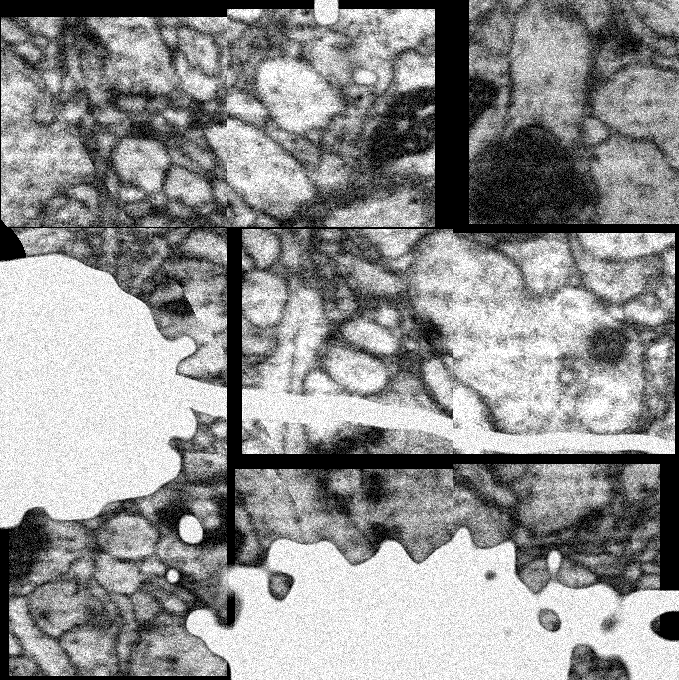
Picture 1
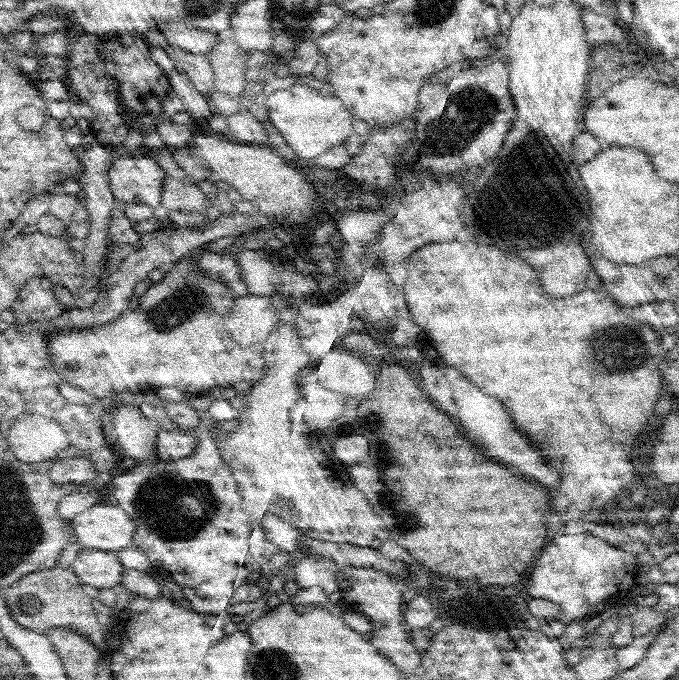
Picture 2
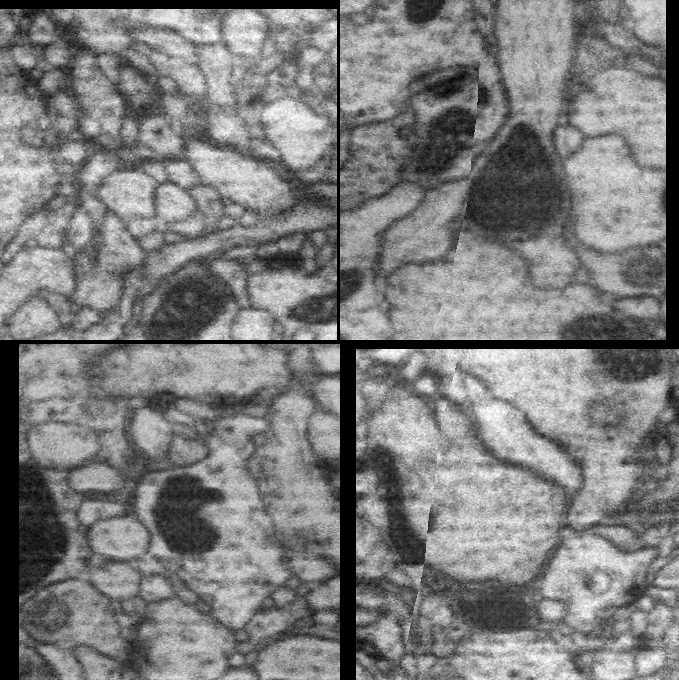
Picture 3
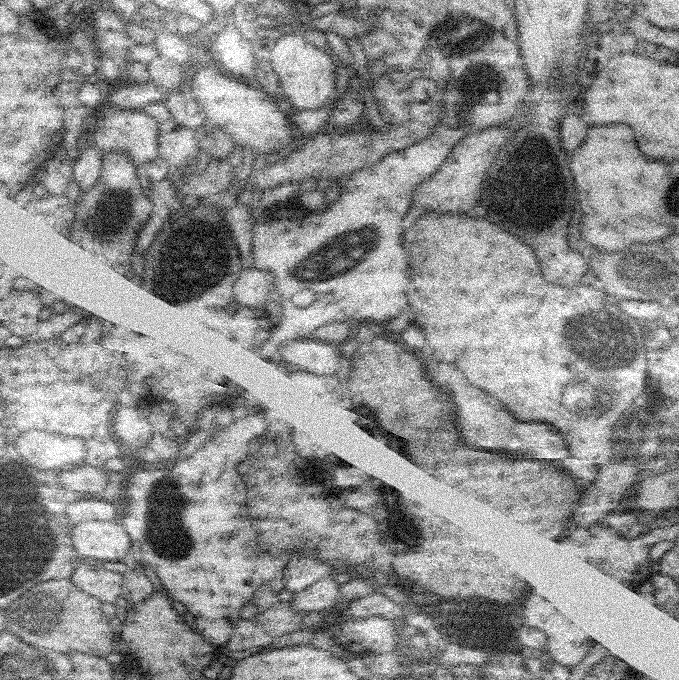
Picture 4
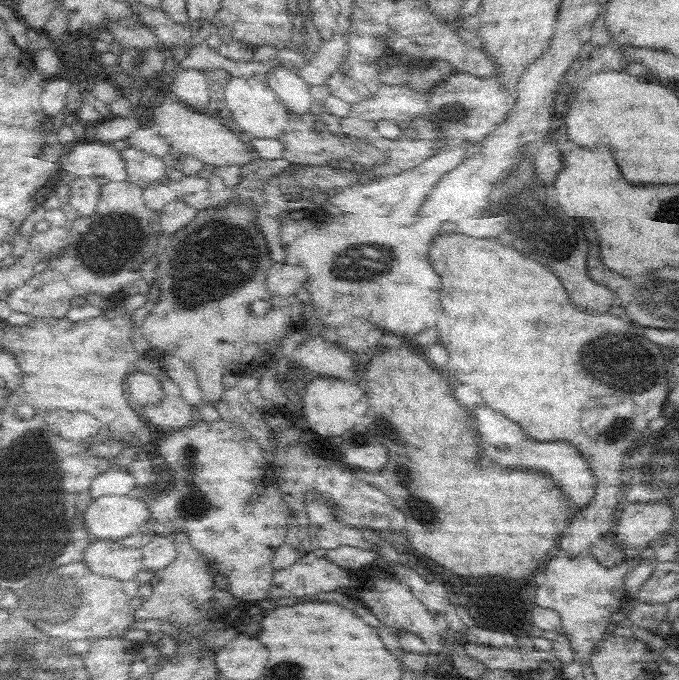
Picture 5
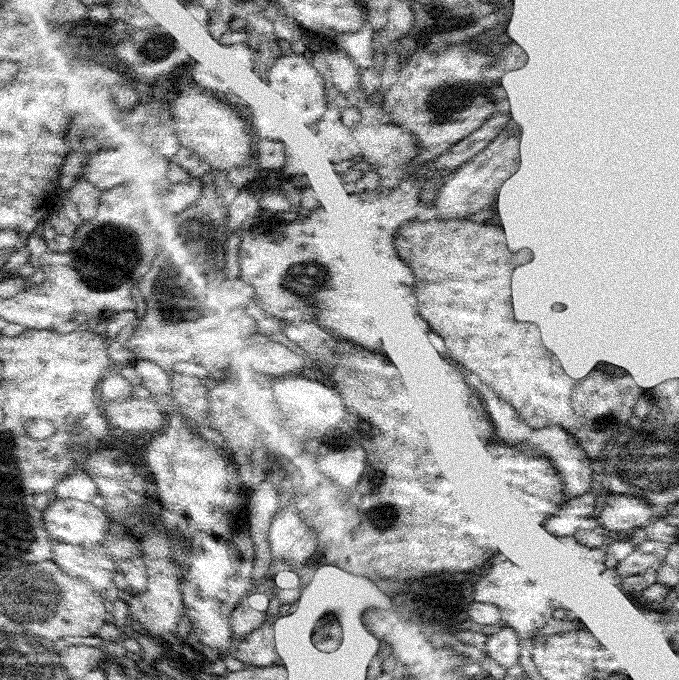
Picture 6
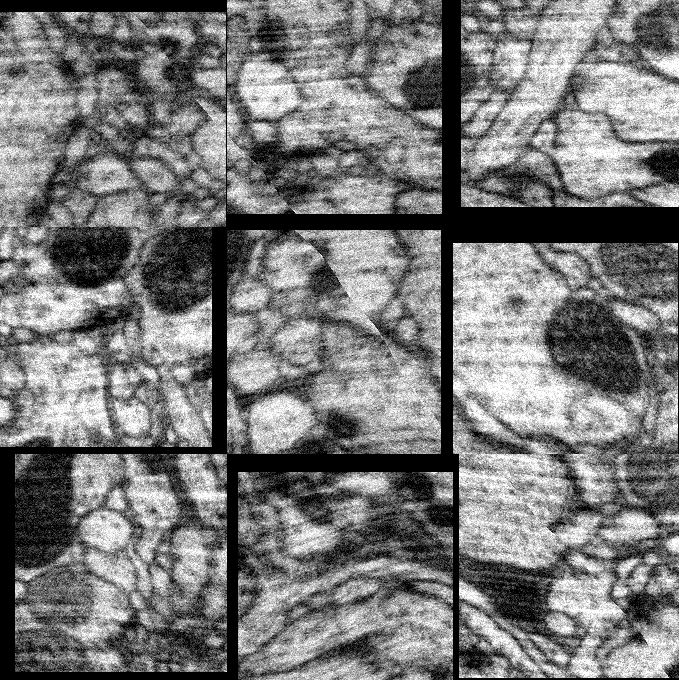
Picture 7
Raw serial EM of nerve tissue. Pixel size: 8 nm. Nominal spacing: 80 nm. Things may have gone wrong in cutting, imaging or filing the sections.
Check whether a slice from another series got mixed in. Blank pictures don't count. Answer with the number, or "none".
none

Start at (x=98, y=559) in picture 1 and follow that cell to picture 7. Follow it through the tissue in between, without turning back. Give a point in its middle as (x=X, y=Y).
(x=119, y=569)

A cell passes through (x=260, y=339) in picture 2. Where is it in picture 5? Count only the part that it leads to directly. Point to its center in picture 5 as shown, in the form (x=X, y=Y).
(x=285, y=280)

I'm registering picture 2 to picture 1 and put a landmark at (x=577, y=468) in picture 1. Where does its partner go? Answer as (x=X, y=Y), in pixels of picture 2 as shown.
(x=609, y=451)

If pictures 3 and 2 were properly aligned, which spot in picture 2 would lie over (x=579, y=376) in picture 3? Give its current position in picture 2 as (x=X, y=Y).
(x=565, y=373)

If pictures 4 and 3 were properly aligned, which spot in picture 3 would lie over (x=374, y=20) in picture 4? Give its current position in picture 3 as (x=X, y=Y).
(x=353, y=68)

